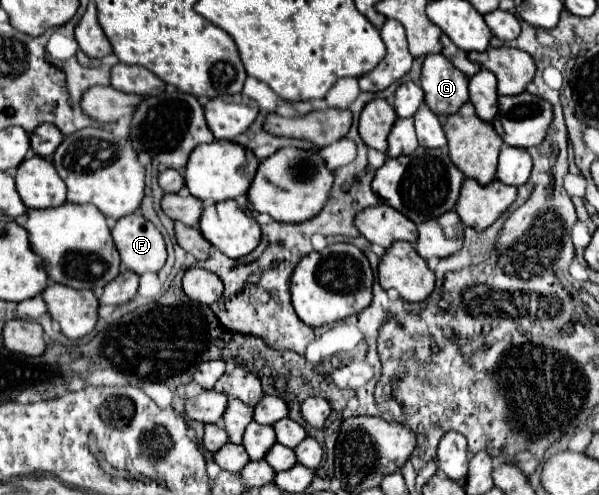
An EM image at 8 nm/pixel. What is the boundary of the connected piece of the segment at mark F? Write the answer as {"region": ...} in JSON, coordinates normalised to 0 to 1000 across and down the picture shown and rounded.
{"region":[[[234,428],[207,436],[187,461],[204,533],[227,554],[264,549],[277,529],[277,489],[264,461]]]}

